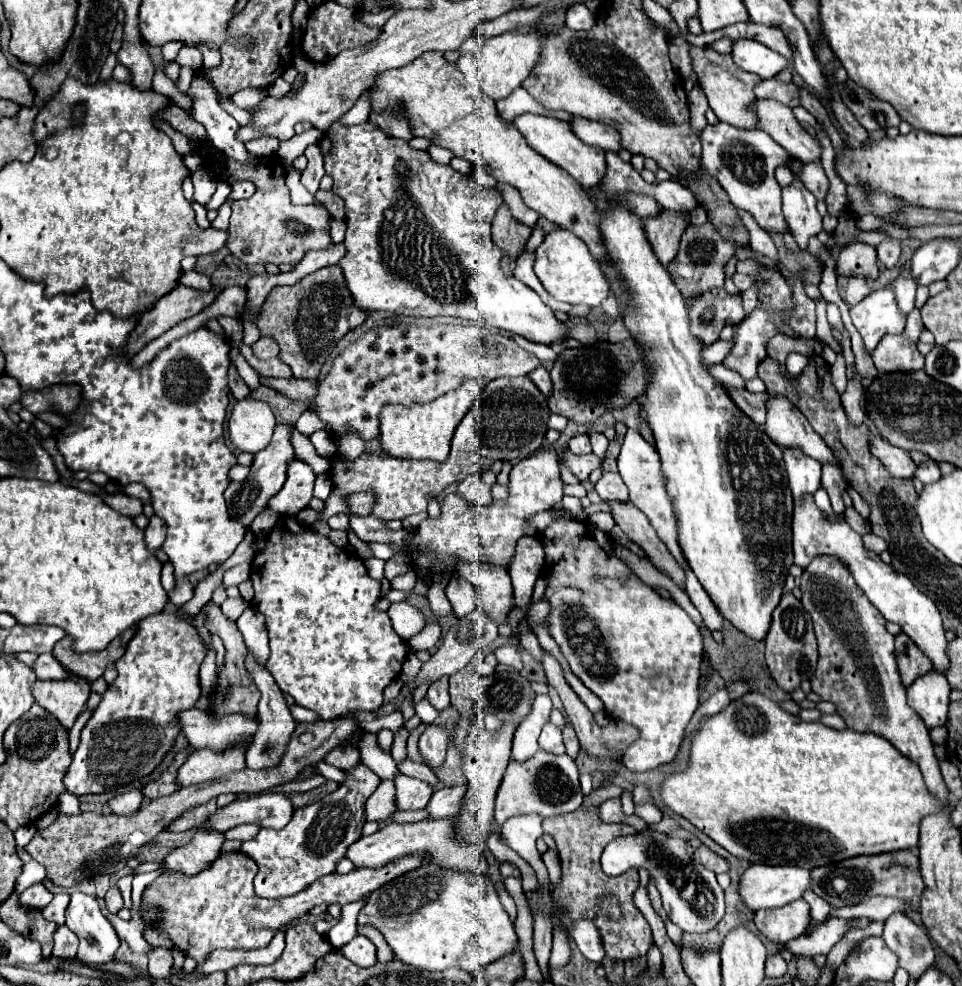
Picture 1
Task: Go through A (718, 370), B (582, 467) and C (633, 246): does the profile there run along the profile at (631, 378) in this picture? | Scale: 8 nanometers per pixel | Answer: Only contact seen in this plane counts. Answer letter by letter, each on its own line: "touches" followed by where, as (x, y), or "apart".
A: apart
B: apart
C: touches (644, 364)

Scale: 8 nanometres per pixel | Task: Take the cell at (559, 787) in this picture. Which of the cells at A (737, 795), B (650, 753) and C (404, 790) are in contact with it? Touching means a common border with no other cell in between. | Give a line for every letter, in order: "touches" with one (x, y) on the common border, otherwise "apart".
A: apart
B: apart
C: apart

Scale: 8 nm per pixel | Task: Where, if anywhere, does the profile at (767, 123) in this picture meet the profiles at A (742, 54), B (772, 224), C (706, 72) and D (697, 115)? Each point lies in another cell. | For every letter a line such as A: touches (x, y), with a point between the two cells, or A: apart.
A: apart
B: touches (774, 140)
C: touches (754, 113)
D: apart

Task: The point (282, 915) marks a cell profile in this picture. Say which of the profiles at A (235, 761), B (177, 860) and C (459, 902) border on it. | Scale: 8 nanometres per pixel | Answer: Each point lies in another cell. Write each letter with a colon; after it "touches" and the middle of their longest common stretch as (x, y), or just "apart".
A: apart
B: touches (196, 873)
C: touches (395, 878)

